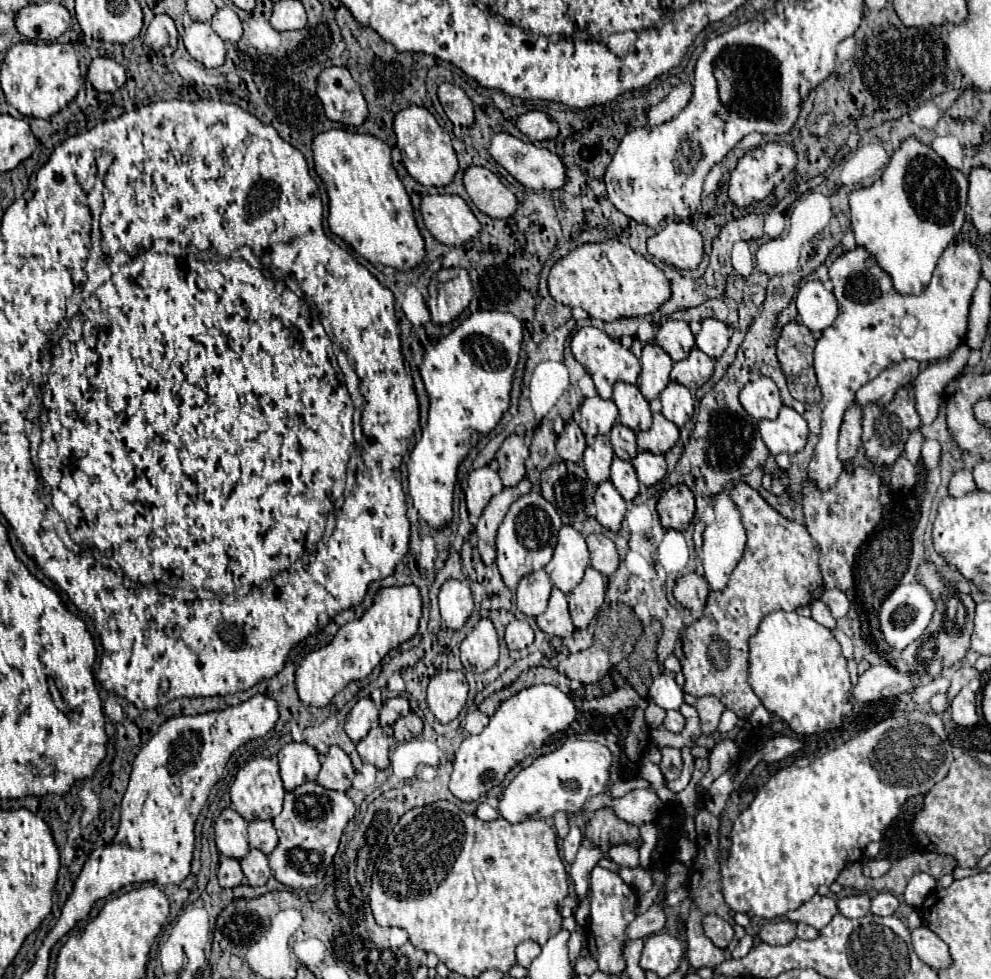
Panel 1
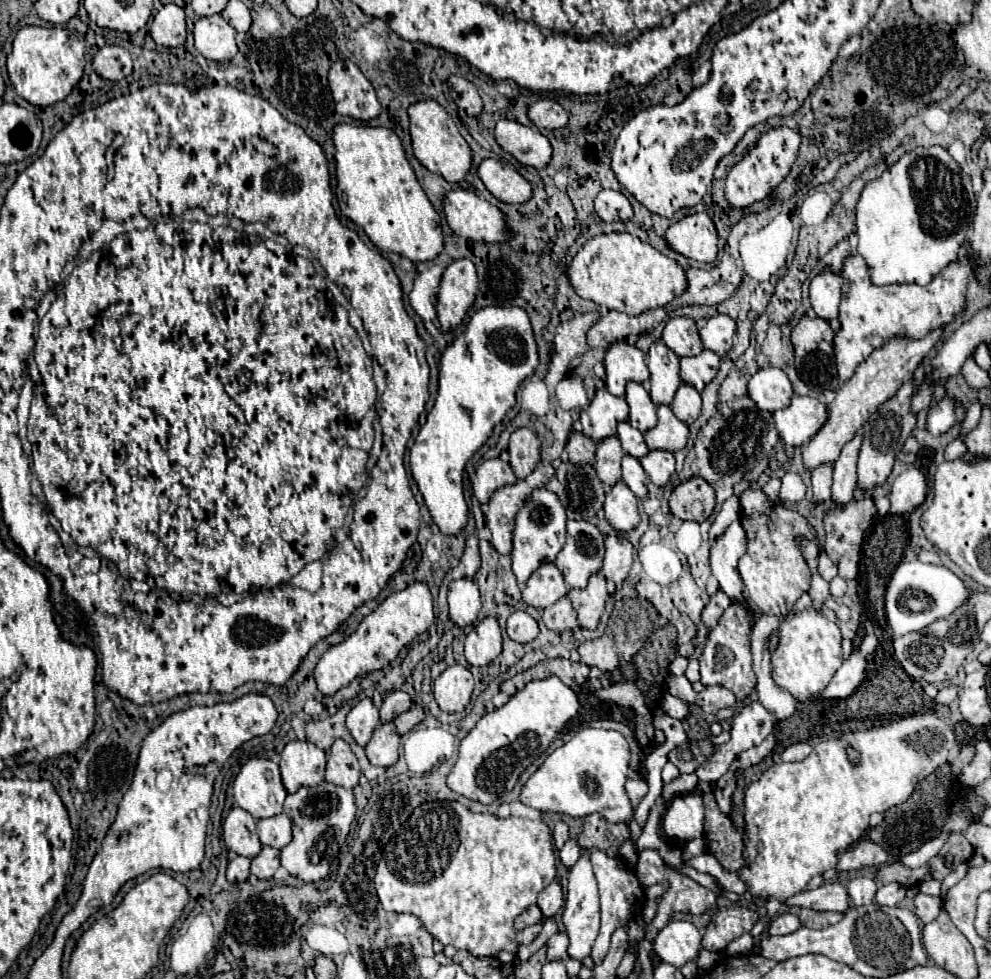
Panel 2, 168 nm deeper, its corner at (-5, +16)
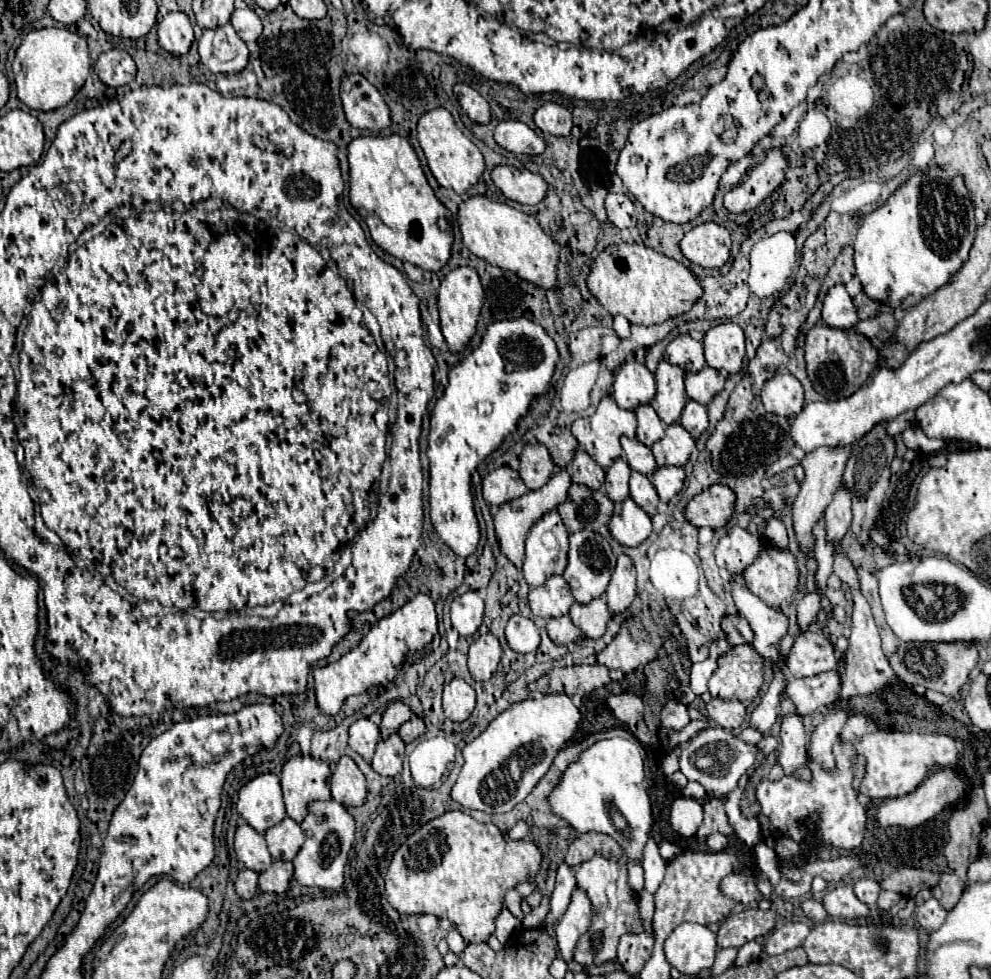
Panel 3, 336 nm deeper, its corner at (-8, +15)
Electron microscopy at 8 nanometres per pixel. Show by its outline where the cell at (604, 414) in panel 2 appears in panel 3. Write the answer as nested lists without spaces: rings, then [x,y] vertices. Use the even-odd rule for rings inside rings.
[[[603,397],[597,411],[589,417],[589,423],[573,423],[571,431],[573,435],[577,437],[579,445],[605,469],[611,465],[613,457],[619,457],[623,455],[623,449],[621,449],[621,435],[627,435],[627,437],[635,437],[635,427],[637,427],[637,421],[635,421],[635,413],[633,411],[627,411],[627,409],[621,409],[617,407],[617,403],[613,401],[613,397]]]

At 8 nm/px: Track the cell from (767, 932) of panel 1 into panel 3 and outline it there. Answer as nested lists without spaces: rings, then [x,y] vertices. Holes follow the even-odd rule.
[[[785,923],[785,925],[781,925],[781,927],[777,927],[769,933],[769,937],[765,939],[763,949],[769,955],[785,953],[789,949],[801,947],[807,933],[809,933],[809,927],[805,923]]]

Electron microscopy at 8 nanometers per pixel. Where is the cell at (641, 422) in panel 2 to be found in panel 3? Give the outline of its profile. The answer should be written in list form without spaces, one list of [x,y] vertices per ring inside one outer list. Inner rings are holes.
[[[643,403],[635,409],[637,415],[637,439],[643,445],[653,445],[653,441],[659,441],[665,433],[665,423],[659,419],[655,409],[649,403]]]

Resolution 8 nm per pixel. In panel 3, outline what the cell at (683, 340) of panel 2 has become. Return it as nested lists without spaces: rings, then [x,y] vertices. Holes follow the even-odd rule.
[[[689,333],[677,335],[665,351],[667,359],[675,365],[681,365],[683,371],[687,373],[697,373],[705,367],[705,357],[703,357],[703,343],[693,339]]]

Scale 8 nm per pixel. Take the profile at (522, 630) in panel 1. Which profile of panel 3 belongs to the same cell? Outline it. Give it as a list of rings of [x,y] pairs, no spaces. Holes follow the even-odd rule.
[[[513,615],[509,619],[505,627],[505,637],[509,647],[517,653],[531,653],[539,647],[539,629],[531,619],[523,615]]]

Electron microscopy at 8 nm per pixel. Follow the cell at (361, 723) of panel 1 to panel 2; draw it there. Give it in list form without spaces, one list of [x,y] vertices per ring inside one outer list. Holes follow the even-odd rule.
[[[364,698],[360,700],[352,710],[350,714],[346,716],[346,726],[352,734],[352,738],[362,746],[366,748],[374,728],[380,724],[380,718],[378,718],[378,708],[372,704],[372,698]]]

